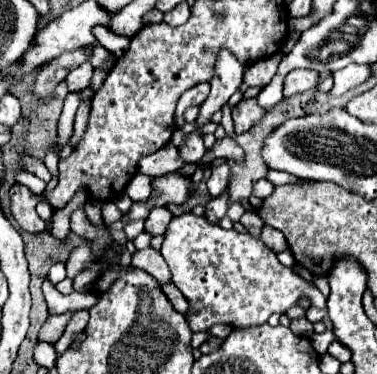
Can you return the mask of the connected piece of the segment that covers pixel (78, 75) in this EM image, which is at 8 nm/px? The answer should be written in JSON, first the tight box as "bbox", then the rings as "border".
{"bbox":[65,47,93,91],"border":[[[83,47],[83,51],[89,51],[89,59],[81,67],[73,69],[67,75],[65,81],[69,85],[69,91],[79,91],[79,89],[87,89],[89,87],[89,81],[91,81],[91,75],[93,75],[93,65],[91,65],[91,61],[93,61],[93,47]]]}

